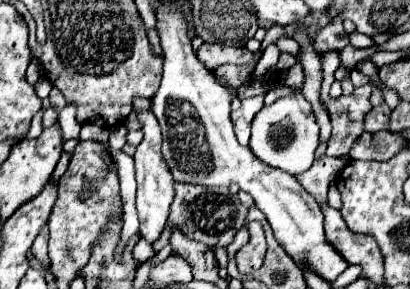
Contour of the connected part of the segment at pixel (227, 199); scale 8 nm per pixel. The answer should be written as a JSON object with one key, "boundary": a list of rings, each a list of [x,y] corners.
{"boundary":[[[176,182],[174,190],[176,190],[176,196],[172,202],[170,220],[168,220],[166,232],[160,236],[160,240],[154,242],[156,250],[162,250],[168,244],[172,226],[178,226],[186,236],[190,236],[192,240],[200,240],[206,246],[226,248],[228,244],[232,244],[236,232],[246,224],[248,210],[240,204],[238,196],[234,196],[228,188],[204,188],[204,186],[196,186],[196,184],[178,184]]]}

